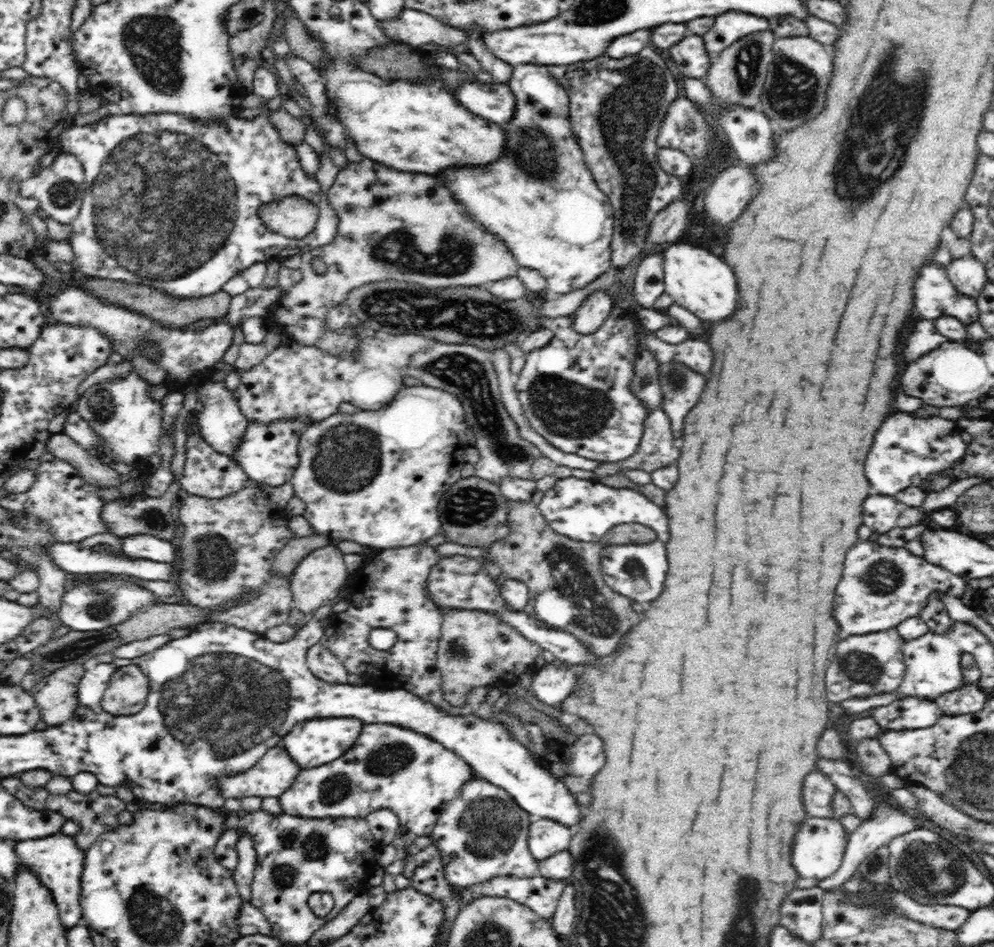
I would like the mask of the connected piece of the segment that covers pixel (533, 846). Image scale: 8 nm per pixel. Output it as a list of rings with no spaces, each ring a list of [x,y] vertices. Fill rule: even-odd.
[[[532,819],[528,835],[528,848],[537,861],[547,859],[562,851],[568,851],[576,828],[556,820]]]

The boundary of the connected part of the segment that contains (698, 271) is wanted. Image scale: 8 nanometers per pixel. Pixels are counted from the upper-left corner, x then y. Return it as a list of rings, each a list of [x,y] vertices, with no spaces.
[[[680,239],[667,244],[661,250],[663,251],[665,293],[672,297],[674,303],[688,309],[698,319],[703,321],[724,320],[724,318],[728,318],[734,312],[734,308],[736,308],[736,292],[738,290],[736,290],[734,272],[732,272],[732,268],[726,262],[722,262],[718,256],[714,256],[708,248],[705,249],[700,247],[700,245]]]

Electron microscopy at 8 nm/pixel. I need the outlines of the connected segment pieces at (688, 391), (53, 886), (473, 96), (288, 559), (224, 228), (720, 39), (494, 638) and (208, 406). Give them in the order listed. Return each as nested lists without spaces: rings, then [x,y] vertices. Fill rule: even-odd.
[[[659,362],[658,371],[663,396],[662,410],[670,420],[672,434],[680,438],[684,416],[702,394],[704,376],[677,362]]]
[[[60,832],[44,838],[14,842],[14,845],[20,864],[35,874],[52,893],[62,925],[70,930],[83,923],[80,894],[85,851],[78,848],[73,837]]]
[[[466,82],[453,96],[472,114],[499,125],[510,122],[516,110],[516,99],[506,83]]]
[[[318,533],[289,540],[286,547],[280,550],[280,553],[276,556],[271,571],[272,573],[276,573],[276,575],[290,577],[295,568],[298,567],[298,564],[308,554],[311,554],[314,550],[325,548],[330,544],[331,542],[328,537]]]
[[[262,99],[260,102],[260,113],[252,120],[238,118],[237,116],[230,116],[223,120],[214,120],[214,122],[206,122],[205,120],[198,120],[197,118],[188,118],[184,115],[176,113],[158,113],[148,115],[122,114],[107,115],[100,120],[78,126],[73,123],[70,124],[66,130],[62,130],[59,136],[59,144],[62,146],[64,152],[68,152],[76,156],[76,158],[83,164],[85,174],[85,193],[82,199],[79,216],[76,220],[71,222],[72,232],[68,239],[75,254],[74,265],[78,268],[78,272],[83,272],[88,278],[110,279],[114,281],[122,281],[134,284],[142,284],[150,286],[154,289],[165,292],[168,296],[175,296],[182,300],[188,298],[200,298],[200,296],[208,296],[216,294],[223,290],[224,284],[228,282],[229,278],[236,276],[249,266],[257,262],[272,262],[274,260],[282,260],[293,254],[302,254],[307,250],[323,247],[330,244],[336,236],[338,216],[331,207],[327,199],[327,193],[319,185],[319,182],[314,176],[310,178],[300,166],[295,147],[287,142],[284,142],[274,125],[269,121],[268,113],[270,109],[266,106],[266,100]],[[186,168],[188,168],[188,186],[182,186],[182,192],[174,194],[174,182],[186,182]],[[286,196],[300,196],[304,200],[310,200],[312,204],[318,206],[319,216],[318,222],[315,224],[315,229],[307,234],[304,238],[294,239],[288,238],[280,233],[270,230],[262,223],[262,218],[259,216],[259,211],[262,206],[282,200]]]
[[[726,12],[714,17],[713,27],[703,34],[706,52],[711,59],[720,56],[724,48],[752,32],[769,30],[769,20],[744,12]]]
[[[444,608],[442,620],[437,670],[441,672],[445,700],[454,708],[461,708],[472,690],[501,685],[504,676],[517,678],[526,668],[535,669],[541,662],[543,648],[504,624],[495,614]]]
[[[209,377],[195,391],[198,397],[197,404],[201,406],[201,409],[200,412],[194,413],[194,416],[201,437],[215,452],[234,460],[234,454],[236,454],[249,424],[245,415],[241,414],[234,391],[229,390],[224,385],[224,381],[213,382]]]

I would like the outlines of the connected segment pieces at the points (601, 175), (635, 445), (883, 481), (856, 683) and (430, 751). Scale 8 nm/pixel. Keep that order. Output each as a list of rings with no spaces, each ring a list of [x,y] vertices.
[[[644,47],[640,52],[637,52],[635,55],[624,57],[623,59],[616,59],[610,56],[600,55],[599,58],[583,60],[579,63],[574,63],[571,65],[565,66],[551,66],[549,72],[553,78],[556,78],[560,85],[566,89],[569,98],[569,110],[568,115],[570,115],[570,127],[572,127],[572,135],[576,137],[576,142],[580,143],[580,151],[584,153],[584,159],[586,159],[586,164],[592,175],[594,175],[594,180],[600,190],[604,191],[604,194],[610,199],[613,212],[614,212],[614,221],[613,221],[613,235],[611,240],[611,267],[613,268],[626,268],[634,258],[641,256],[640,252],[646,248],[646,238],[648,238],[648,228],[652,226],[654,216],[658,212],[662,212],[664,207],[667,207],[673,200],[679,199],[682,195],[685,195],[684,188],[685,179],[677,177],[671,174],[668,174],[666,171],[662,170],[662,166],[658,163],[656,159],[656,150],[658,148],[656,138],[658,136],[658,130],[660,130],[660,124],[666,116],[668,106],[676,100],[676,98],[682,96],[680,89],[678,89],[678,82],[676,78],[672,76],[672,70],[670,66],[666,64],[666,60],[655,52],[650,47]]]
[[[616,303],[606,320],[593,333],[578,333],[572,324],[574,315],[549,320],[547,327],[553,332],[552,340],[526,354],[525,365],[515,377],[515,389],[522,411],[530,427],[554,448],[596,462],[622,462],[638,452],[644,435],[644,422],[650,414],[642,401],[629,391],[639,343],[635,317]]]
[[[896,412],[884,420],[876,432],[874,446],[866,458],[866,476],[878,494],[894,496],[906,488],[917,487],[929,493],[941,492],[953,484],[954,464],[964,459],[969,444],[963,442],[962,427],[944,417],[920,418],[908,412]]]
[[[896,627],[882,632],[872,632],[868,636],[850,636],[842,640],[838,644],[836,658],[830,662],[826,670],[828,700],[842,702],[846,696],[848,696],[846,700],[860,698],[860,696],[869,698],[873,695],[880,695],[880,692],[898,690],[906,670],[902,642],[905,640],[898,634]]]
[[[374,723],[364,725],[356,744],[350,747],[348,752],[344,752],[338,760],[332,760],[332,762],[321,764],[316,768],[309,768],[302,770],[300,776],[296,776],[296,782],[292,784],[292,788],[288,788],[286,792],[283,792],[279,798],[282,805],[283,812],[291,814],[292,816],[301,816],[302,818],[316,818],[320,819],[322,816],[366,816],[370,812],[375,810],[390,809],[394,811],[394,814],[398,816],[399,821],[404,829],[415,832],[417,836],[431,836],[432,829],[436,824],[436,821],[440,818],[441,812],[461,793],[461,788],[464,783],[467,783],[474,774],[471,772],[471,768],[464,759],[461,759],[455,752],[444,748],[443,744],[424,736],[423,734],[414,732],[404,727],[397,727],[393,724]]]

